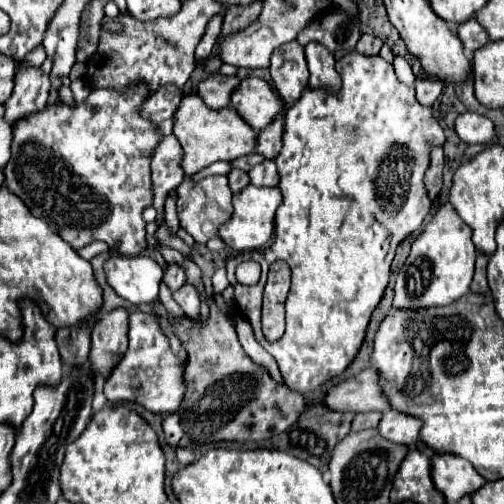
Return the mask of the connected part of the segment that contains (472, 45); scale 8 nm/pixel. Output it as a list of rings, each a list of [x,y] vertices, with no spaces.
[[[469,18],[467,22],[461,22],[461,24],[455,28],[455,32],[457,32],[459,40],[463,42],[463,46],[467,48],[469,54],[475,52],[477,48],[485,46],[487,40],[489,40],[487,32],[479,26],[479,22],[477,22],[475,18]]]

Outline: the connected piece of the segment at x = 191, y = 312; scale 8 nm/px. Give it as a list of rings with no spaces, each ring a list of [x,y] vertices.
[[[185,284],[181,290],[177,290],[173,294],[173,298],[183,308],[187,318],[199,318],[199,304],[201,304],[201,300],[199,300],[199,296],[197,296],[197,292],[195,292],[195,288],[191,284]]]

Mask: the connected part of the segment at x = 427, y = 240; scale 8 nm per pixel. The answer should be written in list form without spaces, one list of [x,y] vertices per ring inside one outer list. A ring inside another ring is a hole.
[[[451,204],[441,206],[425,230],[415,238],[409,258],[397,272],[393,306],[399,310],[423,310],[431,306],[449,306],[451,302],[463,298],[469,292],[469,284],[473,280],[475,258],[477,250],[471,242],[471,228],[463,224]],[[421,278],[429,278],[427,286],[421,286],[425,284]]]

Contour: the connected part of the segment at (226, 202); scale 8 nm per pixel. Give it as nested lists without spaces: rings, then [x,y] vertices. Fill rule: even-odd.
[[[187,176],[177,186],[177,214],[181,228],[195,238],[195,242],[205,244],[209,238],[217,236],[217,228],[231,216],[231,190],[225,176],[213,176],[205,182],[197,182]]]

